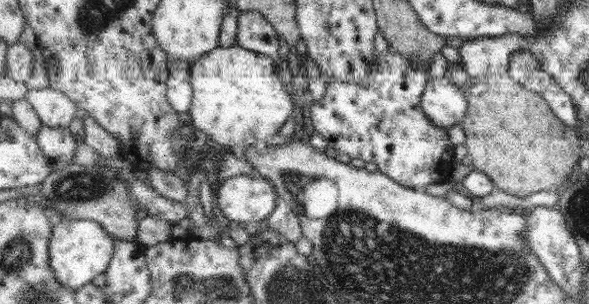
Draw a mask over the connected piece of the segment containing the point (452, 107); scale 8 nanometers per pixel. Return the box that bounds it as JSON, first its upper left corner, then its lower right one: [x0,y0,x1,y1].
[419,51,467,129]

